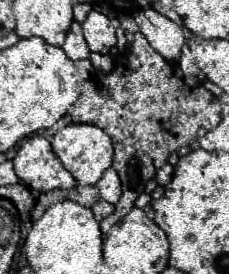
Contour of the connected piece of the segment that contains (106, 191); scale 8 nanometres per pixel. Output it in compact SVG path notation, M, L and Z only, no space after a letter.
M107 169L101 177L101 181L97 183L99 195L109 201L109 203L117 203L121 197L121 185L119 185L119 177L115 173L115 169Z

